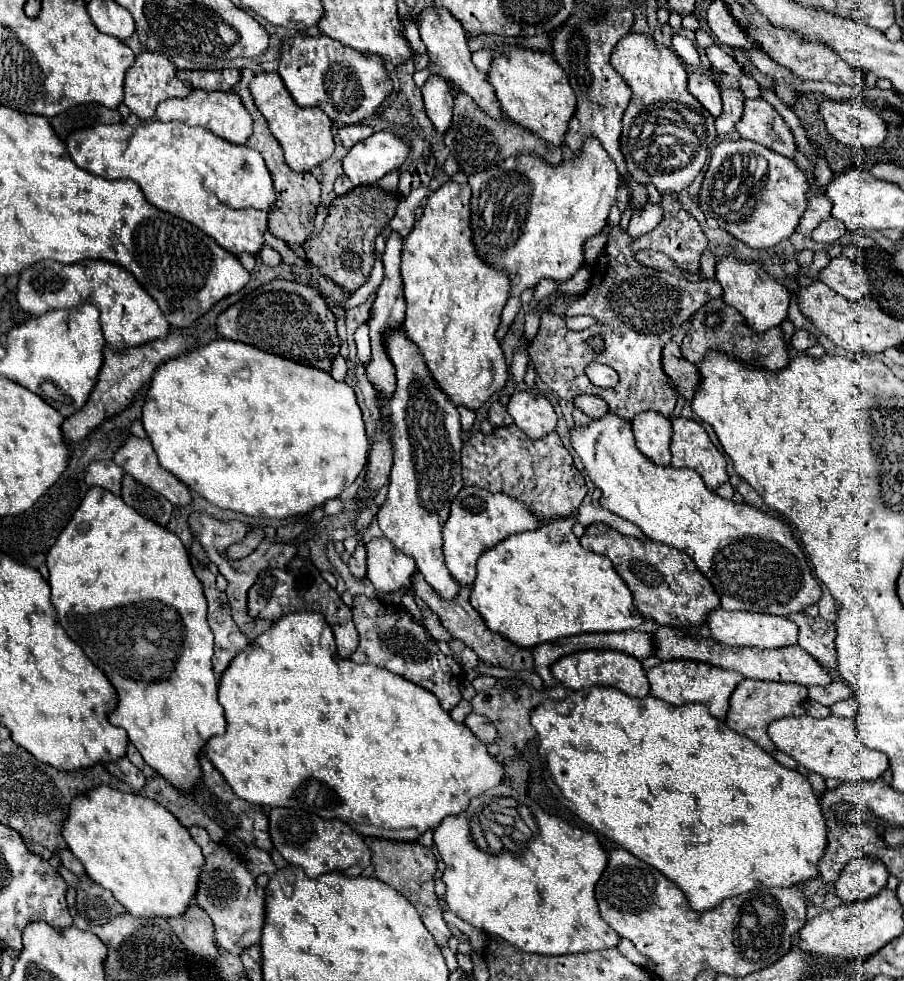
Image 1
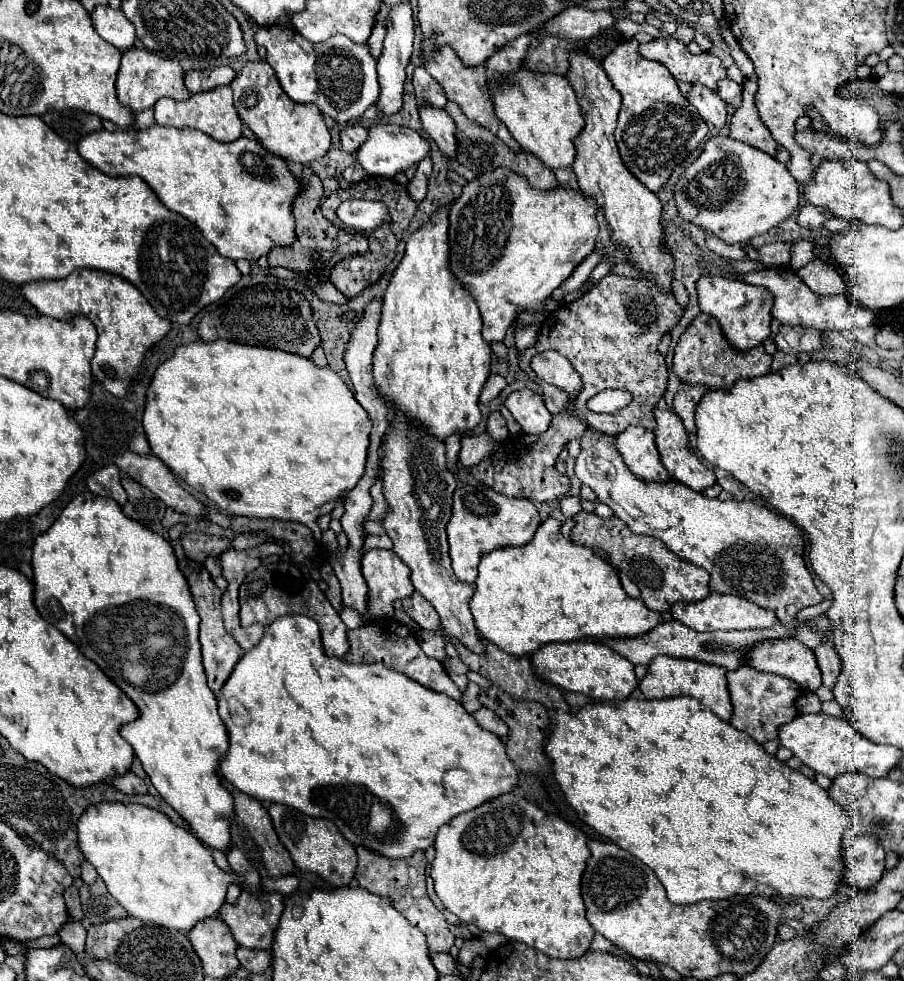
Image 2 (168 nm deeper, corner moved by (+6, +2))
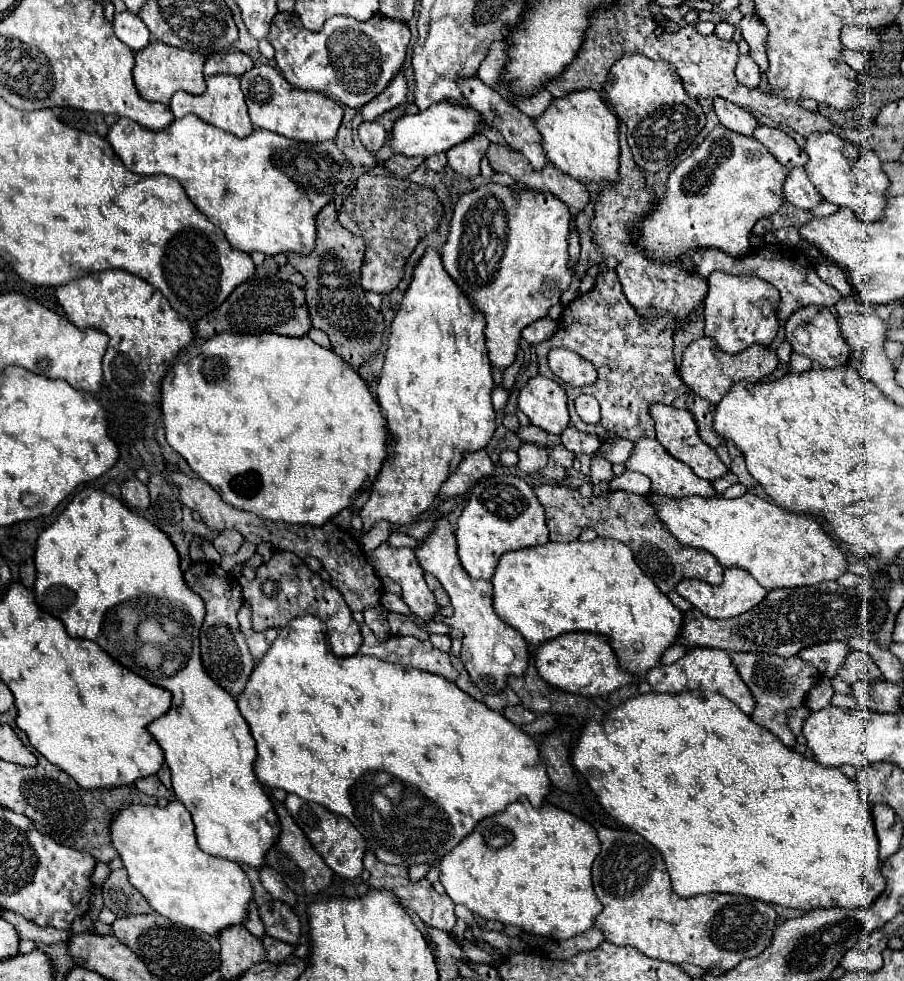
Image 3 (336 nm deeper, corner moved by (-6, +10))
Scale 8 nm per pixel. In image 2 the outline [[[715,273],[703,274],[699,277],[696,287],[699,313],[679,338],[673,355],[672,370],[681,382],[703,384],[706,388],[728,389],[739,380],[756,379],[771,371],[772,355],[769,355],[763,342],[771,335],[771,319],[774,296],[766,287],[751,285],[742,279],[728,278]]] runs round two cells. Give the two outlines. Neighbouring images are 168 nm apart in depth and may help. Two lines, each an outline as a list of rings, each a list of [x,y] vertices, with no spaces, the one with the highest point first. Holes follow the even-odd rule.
[[[715,273],[703,274],[696,287],[701,312],[713,314],[721,324],[722,333],[729,343],[740,351],[746,352],[762,344],[771,335],[771,319],[774,296],[766,287],[751,285],[742,279],[728,278]]]
[[[702,312],[693,319],[689,327],[685,329],[679,338],[674,350],[672,370],[679,377],[681,382],[690,384],[703,384],[706,388],[728,389],[739,380],[756,379],[767,375],[771,371],[772,355],[769,355],[763,344],[757,345],[743,352],[733,347],[729,340],[722,333],[721,324],[713,314]]]

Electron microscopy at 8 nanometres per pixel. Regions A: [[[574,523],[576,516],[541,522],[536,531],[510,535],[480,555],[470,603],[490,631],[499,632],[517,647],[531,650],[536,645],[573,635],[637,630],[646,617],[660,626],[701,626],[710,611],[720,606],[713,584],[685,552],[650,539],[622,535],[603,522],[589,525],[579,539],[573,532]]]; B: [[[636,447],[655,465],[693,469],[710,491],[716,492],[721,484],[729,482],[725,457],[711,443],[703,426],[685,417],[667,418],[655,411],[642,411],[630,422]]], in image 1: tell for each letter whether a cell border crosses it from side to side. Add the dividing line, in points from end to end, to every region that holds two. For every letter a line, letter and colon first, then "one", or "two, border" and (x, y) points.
A: two, border (580, 539), (585, 548), (603, 554), (611, 561), (632, 594), (634, 606), (645, 617)
B: two, border (670, 418), (669, 442), (670, 465)

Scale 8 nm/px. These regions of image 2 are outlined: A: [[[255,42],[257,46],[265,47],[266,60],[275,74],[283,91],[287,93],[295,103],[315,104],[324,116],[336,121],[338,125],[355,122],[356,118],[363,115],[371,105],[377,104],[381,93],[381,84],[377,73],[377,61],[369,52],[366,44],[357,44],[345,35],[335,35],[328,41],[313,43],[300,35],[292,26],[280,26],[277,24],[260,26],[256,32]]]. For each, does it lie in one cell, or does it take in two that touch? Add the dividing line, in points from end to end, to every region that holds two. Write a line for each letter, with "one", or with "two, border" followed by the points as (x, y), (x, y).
A: one

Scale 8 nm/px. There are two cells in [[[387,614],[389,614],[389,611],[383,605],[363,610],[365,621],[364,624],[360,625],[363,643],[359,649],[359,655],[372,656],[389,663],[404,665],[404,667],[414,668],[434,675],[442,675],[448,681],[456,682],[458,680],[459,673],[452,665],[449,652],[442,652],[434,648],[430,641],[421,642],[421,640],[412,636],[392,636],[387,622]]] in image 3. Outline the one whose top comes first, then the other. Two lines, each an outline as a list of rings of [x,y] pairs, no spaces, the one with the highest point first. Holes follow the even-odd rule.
[[[383,605],[363,610],[364,624],[371,629],[374,637],[377,637],[380,642],[388,641],[389,636],[392,636],[387,622],[387,614],[389,611]]]
[[[360,625],[360,630],[363,643],[359,649],[359,655],[372,656],[389,663],[442,675],[452,682],[456,682],[459,678],[449,652],[434,648],[430,641],[421,642],[412,636],[389,636],[388,641],[380,642],[367,625]]]

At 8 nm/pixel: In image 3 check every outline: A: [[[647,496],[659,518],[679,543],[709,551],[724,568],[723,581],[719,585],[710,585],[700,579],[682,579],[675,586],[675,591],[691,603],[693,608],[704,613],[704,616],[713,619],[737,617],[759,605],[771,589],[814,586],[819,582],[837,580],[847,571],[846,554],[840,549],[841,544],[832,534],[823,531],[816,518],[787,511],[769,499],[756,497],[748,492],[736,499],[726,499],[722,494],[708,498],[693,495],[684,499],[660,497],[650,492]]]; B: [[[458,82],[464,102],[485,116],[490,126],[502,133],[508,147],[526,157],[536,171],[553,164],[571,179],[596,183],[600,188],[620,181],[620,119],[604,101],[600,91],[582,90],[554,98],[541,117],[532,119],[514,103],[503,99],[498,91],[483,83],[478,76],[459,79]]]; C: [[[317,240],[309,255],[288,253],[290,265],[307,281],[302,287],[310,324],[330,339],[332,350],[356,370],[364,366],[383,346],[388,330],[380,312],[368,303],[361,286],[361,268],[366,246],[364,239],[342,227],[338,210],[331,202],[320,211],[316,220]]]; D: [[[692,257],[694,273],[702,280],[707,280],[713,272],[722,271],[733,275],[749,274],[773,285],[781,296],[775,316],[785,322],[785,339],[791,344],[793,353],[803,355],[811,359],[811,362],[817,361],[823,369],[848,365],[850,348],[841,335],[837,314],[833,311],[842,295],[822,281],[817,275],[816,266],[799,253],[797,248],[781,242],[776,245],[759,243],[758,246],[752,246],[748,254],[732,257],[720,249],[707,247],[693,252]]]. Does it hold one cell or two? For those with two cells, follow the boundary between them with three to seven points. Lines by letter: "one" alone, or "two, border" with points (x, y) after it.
A: two, border (724, 568), (738, 566), (748, 572), (768, 590)
B: two, border (534, 119), (535, 128), (542, 139), (542, 149), (550, 163)
C: one
D: two, border (832, 309), (820, 305), (802, 305), (785, 321)

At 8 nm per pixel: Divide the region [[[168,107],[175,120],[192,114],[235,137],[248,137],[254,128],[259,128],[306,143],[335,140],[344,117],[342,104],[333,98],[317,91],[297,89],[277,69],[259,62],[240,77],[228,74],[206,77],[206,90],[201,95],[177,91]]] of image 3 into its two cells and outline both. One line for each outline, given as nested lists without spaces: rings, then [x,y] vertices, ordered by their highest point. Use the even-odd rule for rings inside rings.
[[[259,62],[255,63],[253,69],[240,75],[240,87],[254,128],[273,131],[282,137],[306,143],[336,139],[344,108],[333,98],[317,91],[297,89],[277,69]]]
[[[218,74],[206,77],[206,90],[201,95],[190,95],[185,91],[177,91],[171,96],[168,104],[175,120],[192,114],[205,123],[218,127],[222,131],[244,138],[251,135],[254,130],[253,122],[248,114],[244,93],[240,87],[240,77],[236,75]]]

